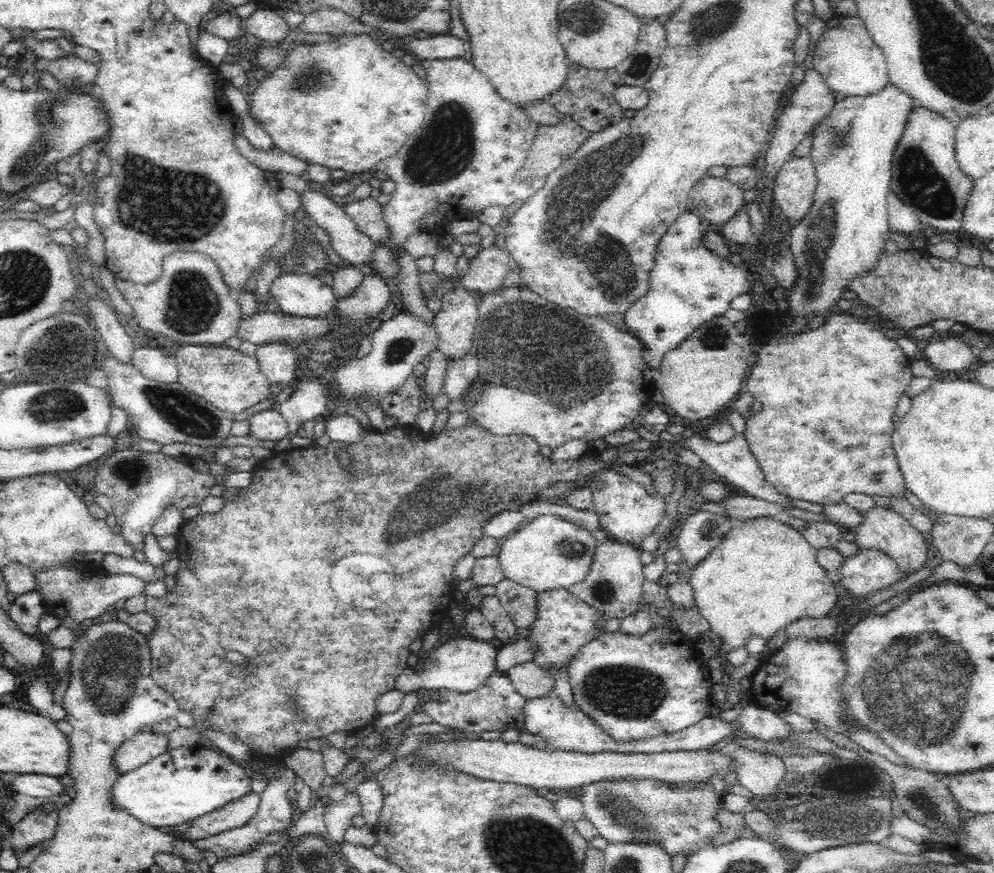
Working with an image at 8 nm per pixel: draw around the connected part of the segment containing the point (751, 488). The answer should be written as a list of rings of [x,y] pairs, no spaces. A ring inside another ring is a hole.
[[[666,430],[655,435],[655,438],[658,441],[667,440],[681,443],[685,448],[697,454],[697,456],[701,458],[702,461],[706,462],[710,468],[714,469],[718,476],[722,476],[725,480],[734,484],[734,486],[742,488],[742,490],[745,490],[750,496],[772,502],[778,506],[783,506],[783,508],[793,512],[794,502],[792,502],[790,497],[778,492],[776,487],[766,482],[765,476],[762,474],[754,455],[749,449],[749,444],[747,443],[744,434],[736,433],[730,440],[723,443],[712,442],[709,438],[699,437],[698,435],[682,439],[680,435],[672,436]]]

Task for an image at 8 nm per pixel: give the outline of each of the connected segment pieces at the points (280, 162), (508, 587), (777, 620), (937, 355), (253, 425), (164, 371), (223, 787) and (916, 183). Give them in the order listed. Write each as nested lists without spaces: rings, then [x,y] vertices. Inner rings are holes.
[[[236,134],[234,143],[242,157],[272,176],[276,173],[299,175],[306,172],[309,165],[305,160],[291,156],[278,148],[269,152],[253,148],[243,134]]]
[[[505,579],[496,586],[495,596],[518,630],[528,630],[538,621],[539,594],[534,590]]]
[[[761,516],[748,519],[735,523],[728,532],[725,532],[718,546],[711,551],[711,554],[703,562],[700,562],[700,565],[696,569],[692,570],[690,578],[690,585],[692,586],[695,600],[694,607],[708,620],[710,629],[716,632],[716,635],[722,637],[722,646],[718,648],[719,652],[726,654],[733,648],[744,647],[745,638],[750,633],[754,633],[768,640],[768,638],[772,638],[776,632],[783,632],[783,629],[785,629],[788,624],[792,624],[792,622],[796,622],[796,620],[800,620],[800,618],[822,618],[822,616],[831,613],[832,608],[837,606],[835,580],[832,580],[818,563],[818,554],[819,550],[810,545],[802,532],[784,523],[782,517]]]
[[[940,339],[928,342],[920,346],[920,356],[932,368],[958,372],[976,365],[976,357],[968,342],[956,339]]]
[[[271,408],[249,418],[250,434],[260,440],[277,440],[284,444],[289,434],[287,422],[279,409]]]
[[[150,347],[134,349],[130,362],[150,380],[163,383],[178,381],[177,362],[161,349],[155,350]]]
[[[201,741],[189,747],[179,746],[175,749],[168,749],[150,762],[125,772],[112,788],[112,793],[114,793],[116,805],[128,810],[144,824],[164,828],[186,824],[188,820],[194,820],[194,818],[218,810],[228,802],[240,801],[240,798],[244,798],[246,794],[254,792],[252,779],[252,773],[232,756],[219,750],[213,744]]]
[[[920,107],[910,116],[903,138],[892,156],[891,190],[898,195],[924,228],[931,232],[960,232],[975,180],[956,162],[955,124]]]

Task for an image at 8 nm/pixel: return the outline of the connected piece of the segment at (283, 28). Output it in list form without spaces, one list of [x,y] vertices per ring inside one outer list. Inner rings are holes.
[[[258,8],[244,21],[250,34],[266,43],[281,44],[291,28],[276,10]]]

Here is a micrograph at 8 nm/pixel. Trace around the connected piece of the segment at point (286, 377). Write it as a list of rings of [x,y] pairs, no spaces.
[[[264,344],[256,350],[259,369],[274,384],[292,384],[296,382],[296,364],[298,358],[293,349],[283,344]]]

